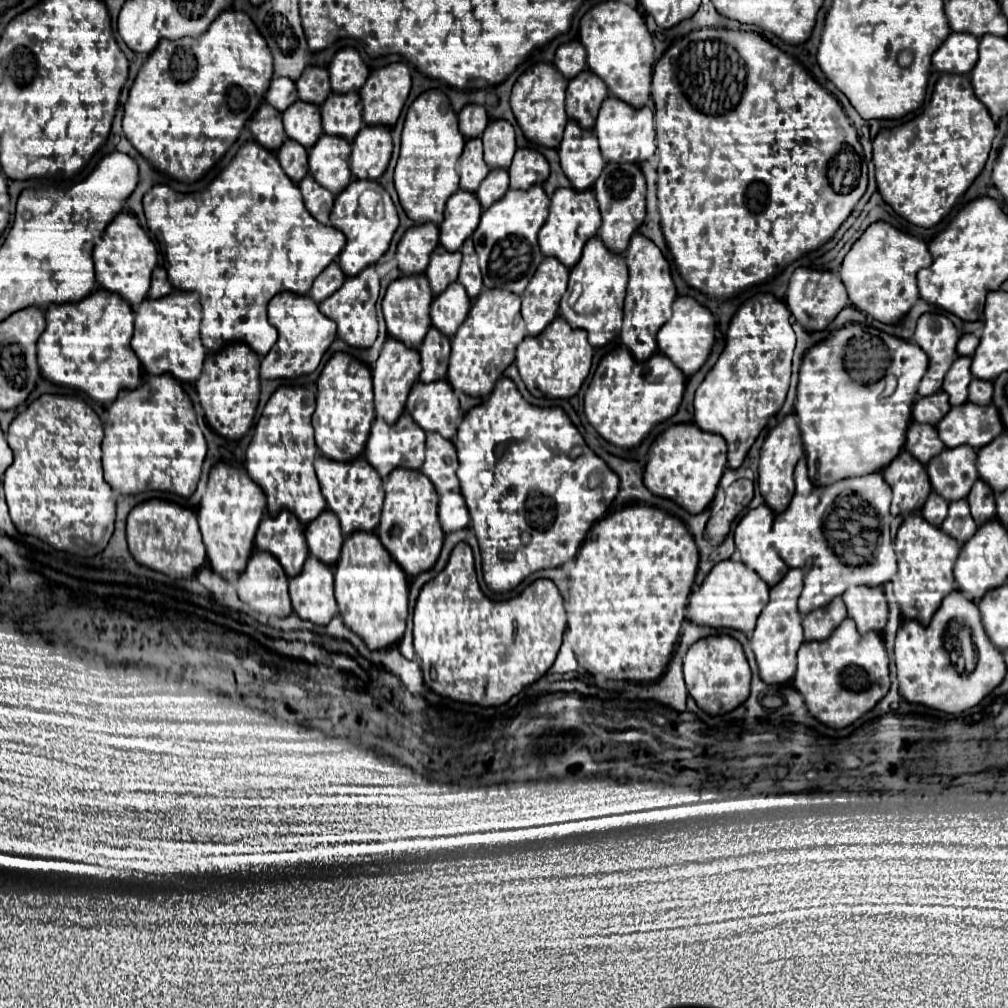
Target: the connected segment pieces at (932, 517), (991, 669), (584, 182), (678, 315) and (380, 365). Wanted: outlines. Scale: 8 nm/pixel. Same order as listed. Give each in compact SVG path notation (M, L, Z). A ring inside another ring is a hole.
M932 492L932 494L928 496L924 508L922 508L922 516L924 516L930 524L940 526L940 524L944 522L946 514L948 514L948 502L946 502L944 498L940 498L936 492Z
M954 590L944 598L934 614L934 622L924 628L916 620L906 620L897 631L894 644L894 659L898 668L900 694L914 704L924 704L934 710L942 710L948 714L960 714L972 706L976 706L984 696L988 696L1004 678L1006 664L1002 652L988 640L978 606L962 596L962 592ZM950 620L956 620L972 630L972 642L978 650L978 666L972 674L959 674L950 662L949 652L944 648L944 630Z
M574 120L566 124L558 154L562 170L576 190L588 190L604 168L596 134L592 130L580 128Z
M678 296L672 306L674 314L672 318L660 328L658 332L658 350L672 358L672 362L686 374L692 376L700 370L700 366L706 362L712 346L714 346L714 332L716 332L716 322L714 316L708 308L698 304L690 296Z
M388 338L384 348L372 368L374 378L374 407L376 417L384 418L388 424L396 422L398 416L404 412L404 404L412 384L418 380L420 374L420 354L414 348L406 348L400 340Z

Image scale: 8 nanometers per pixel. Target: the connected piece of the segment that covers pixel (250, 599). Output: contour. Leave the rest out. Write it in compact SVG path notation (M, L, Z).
M254 552L248 568L240 574L236 590L242 602L266 616L290 616L292 604L288 596L288 576L280 562L268 552Z

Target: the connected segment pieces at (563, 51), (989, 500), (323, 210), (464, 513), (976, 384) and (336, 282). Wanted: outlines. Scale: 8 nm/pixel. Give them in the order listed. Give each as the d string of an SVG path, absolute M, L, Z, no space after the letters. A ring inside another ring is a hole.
M570 42L570 44L562 44L556 50L556 58L554 58L554 66L566 76L566 78L574 78L576 74L580 74L586 68L586 50L580 42Z
M976 480L968 494L968 504L972 510L972 518L976 520L978 526L984 522L996 518L996 502L994 502L994 492L984 480Z
M310 174L304 176L304 180L298 184L304 196L304 204L308 208L308 212L322 224L328 224L328 216L330 210L334 206L334 194L330 190L326 190L324 186L320 186Z
M446 492L440 496L440 506L438 506L438 518L442 524L442 530L446 534L462 530L470 522L470 514L466 508L466 502L460 492Z
M974 378L970 382L970 396L968 396L970 402L976 402L978 406L986 406L992 402L992 382L990 380L980 380L980 378Z
M332 262L332 264L326 266L326 268L318 274L318 278L314 280L312 290L310 290L310 296L312 296L316 302L322 302L324 298L332 296L332 294L344 284L344 280L346 280L344 272L340 270L340 266L338 266L336 262Z

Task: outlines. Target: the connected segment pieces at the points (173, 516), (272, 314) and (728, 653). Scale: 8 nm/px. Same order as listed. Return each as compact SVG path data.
M158 498L134 506L128 514L128 546L138 564L170 578L192 578L206 560L197 515L190 508Z
M294 292L276 294L268 304L268 320L278 330L278 342L262 358L260 378L296 378L314 372L336 338L336 322L326 318L310 296Z
M720 634L692 644L684 656L684 680L690 696L704 712L716 716L738 708L750 694L750 666L740 642L732 636Z

